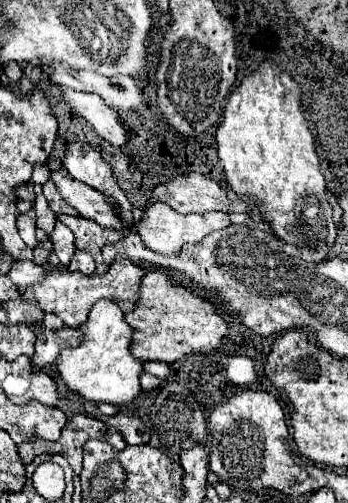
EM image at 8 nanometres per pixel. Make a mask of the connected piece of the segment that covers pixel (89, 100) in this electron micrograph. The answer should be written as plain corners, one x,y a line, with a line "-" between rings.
59,86
59,92
65,98
65,104
71,106
77,116
85,118
103,140
111,142
113,146
125,146
127,132
123,130
117,112
107,108
97,94
67,90
65,86

